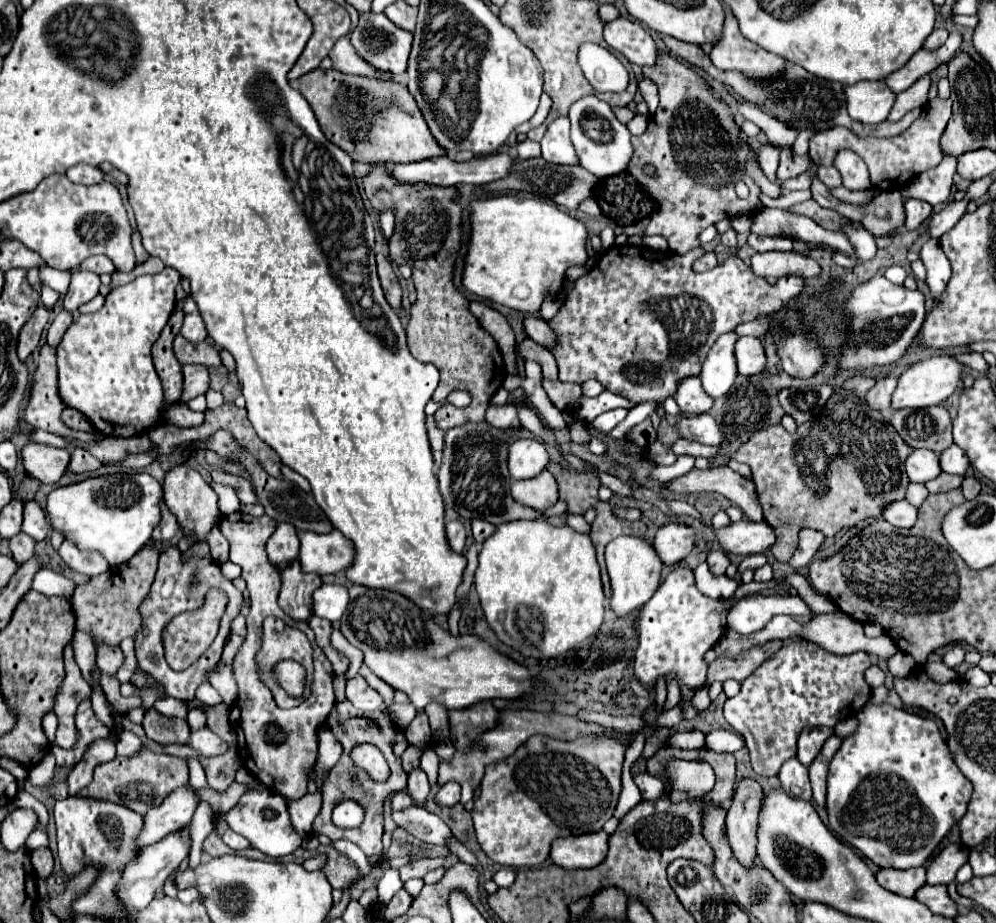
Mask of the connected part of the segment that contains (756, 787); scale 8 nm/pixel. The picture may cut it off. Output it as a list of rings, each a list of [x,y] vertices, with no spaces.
[[[742,779],[734,791],[732,807],[728,809],[726,829],[734,855],[744,865],[756,861],[756,827],[758,809],[762,805],[762,787],[754,779]]]

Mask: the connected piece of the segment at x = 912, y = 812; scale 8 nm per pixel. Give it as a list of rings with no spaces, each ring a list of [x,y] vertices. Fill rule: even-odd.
[[[866,703],[856,717],[858,729],[842,739],[840,749],[830,761],[826,793],[830,827],[842,841],[856,847],[882,869],[922,867],[938,849],[940,841],[950,833],[950,829],[964,817],[972,795],[972,783],[966,781],[962,771],[956,767],[948,745],[932,719],[908,713],[906,709],[896,709],[890,703]],[[878,789],[904,789],[904,809],[902,799],[898,807],[898,799],[892,799]]]

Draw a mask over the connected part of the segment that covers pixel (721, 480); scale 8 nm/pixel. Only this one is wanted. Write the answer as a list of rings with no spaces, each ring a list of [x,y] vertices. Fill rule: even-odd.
[[[694,467],[690,473],[666,483],[666,489],[678,495],[702,491],[720,493],[730,501],[734,501],[750,521],[762,521],[762,507],[758,505],[758,493],[754,483],[750,479],[744,479],[730,467],[718,467],[710,471]]]

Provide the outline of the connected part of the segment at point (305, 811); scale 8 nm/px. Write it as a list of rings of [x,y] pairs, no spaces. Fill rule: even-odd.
[[[318,787],[316,793],[306,793],[298,801],[288,801],[292,825],[294,829],[298,829],[298,833],[302,833],[302,837],[310,835],[310,825],[314,817],[320,813],[320,807],[322,807],[322,787]]]

